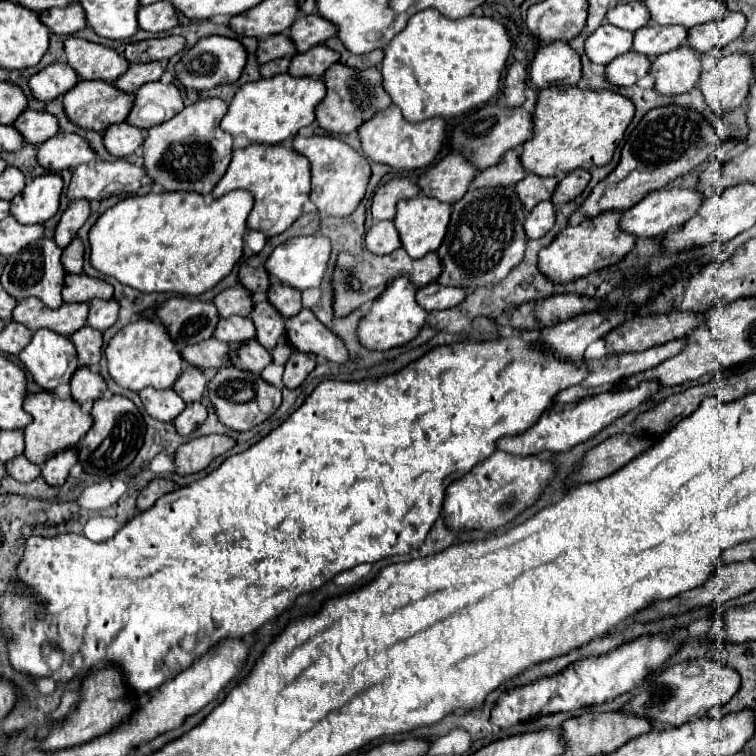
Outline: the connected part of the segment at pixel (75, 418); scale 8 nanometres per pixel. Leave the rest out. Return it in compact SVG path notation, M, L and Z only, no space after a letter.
M40 391L40 393L30 393L24 401L24 409L34 417L34 421L24 429L24 441L26 449L24 455L32 461L42 465L50 457L54 457L58 451L64 451L68 447L76 447L78 441L88 433L92 427L92 415L84 413L80 403L74 401L72 397L60 399L52 391Z

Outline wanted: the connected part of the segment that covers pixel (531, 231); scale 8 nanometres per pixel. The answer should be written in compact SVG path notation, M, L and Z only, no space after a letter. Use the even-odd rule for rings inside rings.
M540 201L540 205L536 205L528 213L524 229L528 239L540 239L544 237L544 233L548 233L548 229L552 229L554 223L556 223L556 213L552 201Z

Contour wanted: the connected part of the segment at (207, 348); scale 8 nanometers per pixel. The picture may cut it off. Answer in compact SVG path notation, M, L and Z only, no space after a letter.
M210 337L202 343L188 345L182 349L182 357L200 369L220 369L230 361L230 345L226 341L216 341L216 337Z

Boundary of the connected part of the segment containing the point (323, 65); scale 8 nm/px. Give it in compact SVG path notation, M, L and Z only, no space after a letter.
M316 45L316 47L312 47L312 49L306 51L306 53L294 55L288 73L290 73L292 77L306 77L306 75L322 77L324 71L326 71L332 63L340 61L338 55L340 55L340 53L328 49L326 45Z

